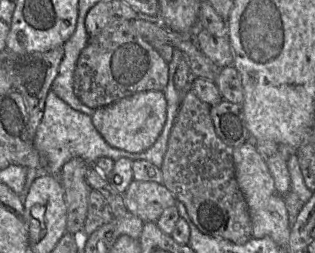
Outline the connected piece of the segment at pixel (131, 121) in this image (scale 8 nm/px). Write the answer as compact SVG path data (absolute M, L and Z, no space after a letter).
M163 91L138 92L97 108L91 118L96 130L110 146L131 153L143 152L156 142L166 123L166 97Z

